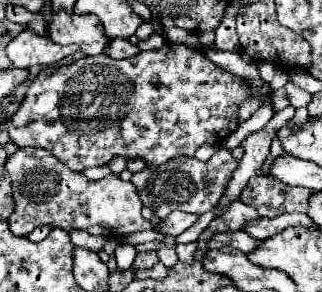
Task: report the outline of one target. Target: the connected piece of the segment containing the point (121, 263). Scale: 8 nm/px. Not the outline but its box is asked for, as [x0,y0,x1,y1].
[115,244,137,270]

